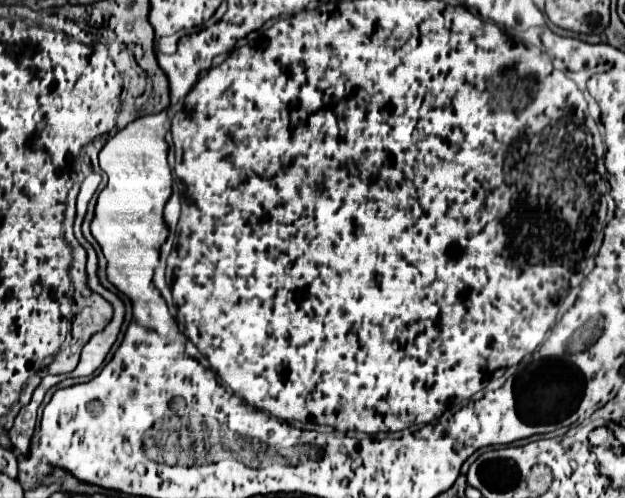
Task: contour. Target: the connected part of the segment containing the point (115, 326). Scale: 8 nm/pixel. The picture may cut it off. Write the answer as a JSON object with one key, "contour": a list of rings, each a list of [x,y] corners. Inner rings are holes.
{"contour":[[[124,309],[122,311],[114,311],[114,319],[106,325],[106,329],[100,331],[100,333],[94,333],[90,337],[90,341],[84,345],[80,363],[78,363],[76,371],[70,373],[70,377],[88,377],[104,363],[110,347],[114,345],[118,333],[120,333],[122,321],[124,321]]]}

